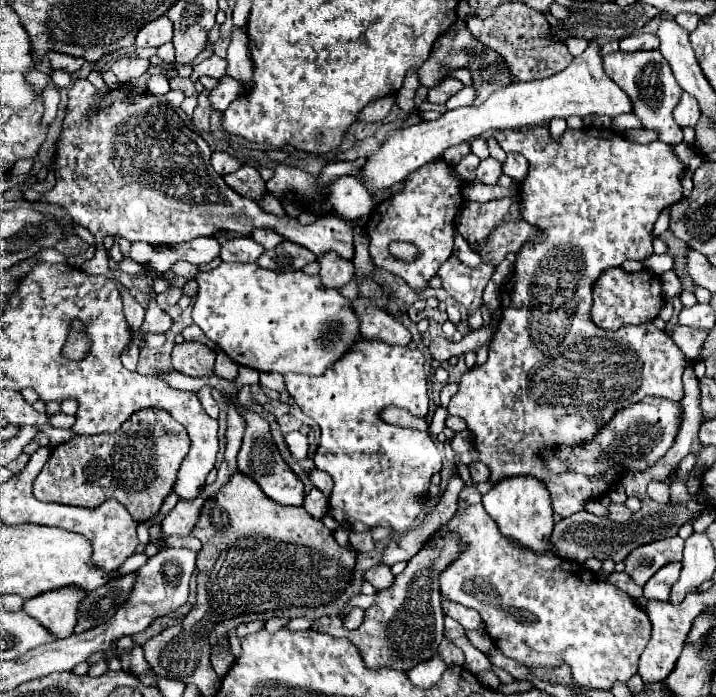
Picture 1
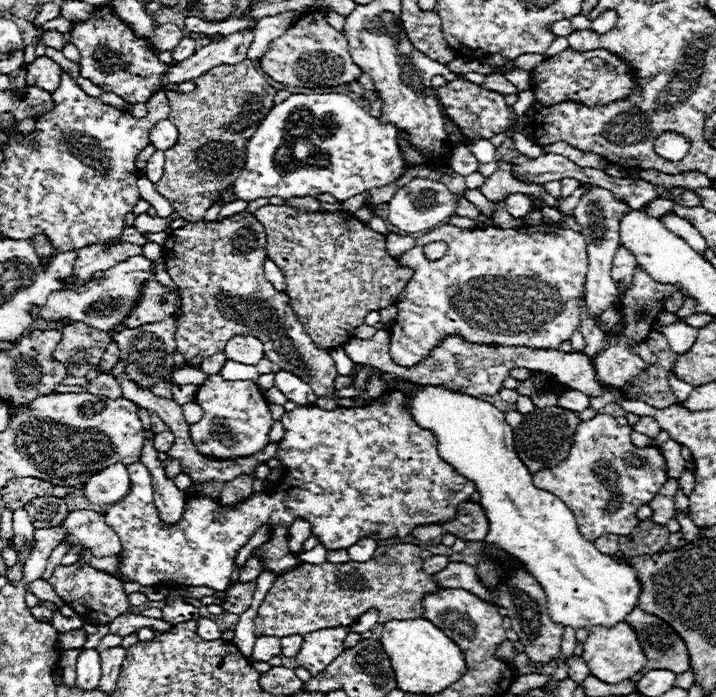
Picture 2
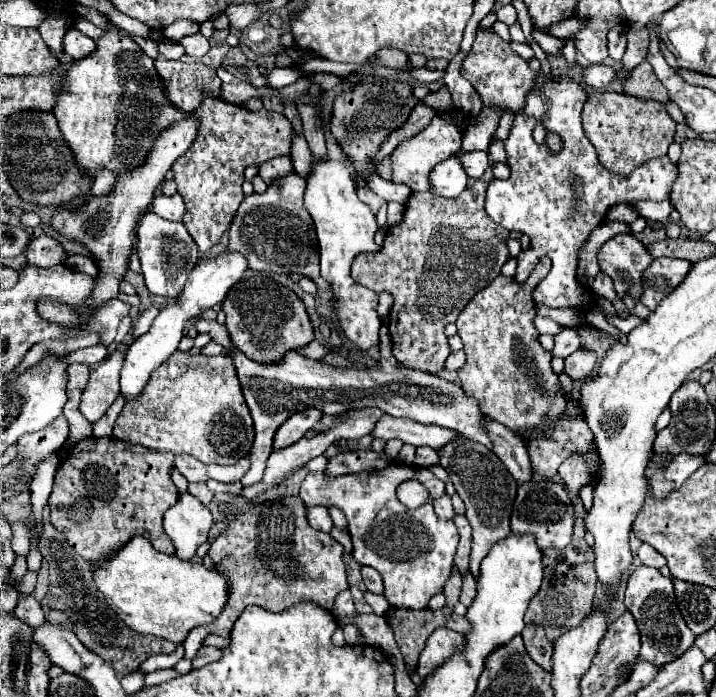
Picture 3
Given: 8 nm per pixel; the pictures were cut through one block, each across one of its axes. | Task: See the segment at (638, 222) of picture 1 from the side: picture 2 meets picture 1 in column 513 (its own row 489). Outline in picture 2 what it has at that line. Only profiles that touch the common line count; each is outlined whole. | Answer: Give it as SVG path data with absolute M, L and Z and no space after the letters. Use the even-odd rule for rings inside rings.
M384 392L382 396L378 396L376 400L368 402L368 406L364 408L336 408L336 410L322 410L318 406L298 406L296 410L292 412L284 412L284 416L280 418L280 422L284 424L284 438L280 440L280 450L278 450L278 456L288 468L290 472L276 484L276 488L272 488L270 492L262 492L262 494L252 494L252 498L244 500L244 504L240 504L238 508L222 508L216 500L204 496L204 498L198 498L198 496L190 496L186 506L184 506L184 518L176 524L176 526L164 526L160 516L158 516L158 510L154 506L154 498L152 498L152 476L148 472L148 468L144 468L142 462L136 462L132 466L128 466L128 472L130 472L130 478L132 478L132 490L128 492L128 498L122 498L120 502L116 502L116 506L110 506L106 508L106 522L108 526L112 526L112 530L116 530L116 534L120 534L120 542L122 542L122 552L118 554L118 560L120 560L120 572L126 580L136 580L140 582L142 586L154 586L154 584L174 584L174 582L180 582L184 586L208 586L216 592L224 592L230 584L230 576L232 576L232 558L234 554L246 544L246 540L264 524L264 522L270 522L272 524L272 538L262 544L260 548L256 548L256 554L260 554L264 558L264 566L266 568L272 568L276 574L284 574L288 570L292 570L294 566L300 564L298 558L292 556L292 552L288 550L288 528L290 524L296 520L296 518L306 518L310 524L312 524L312 534L316 534L316 538L320 538L320 542L328 548L328 550L338 550L338 548L350 548L352 544L356 544L358 540L362 538L376 538L376 540L386 540L386 538L392 538L392 536L408 536L416 526L420 524L444 524L444 522L450 522L454 520L456 516L456 510L462 502L466 502L470 498L472 492L476 492L476 486L472 480L464 478L462 474L456 474L456 470L444 462L440 456L438 456L438 440L436 436L430 432L430 430L424 430L420 428L410 410L406 408L406 396L400 394L400 392Z

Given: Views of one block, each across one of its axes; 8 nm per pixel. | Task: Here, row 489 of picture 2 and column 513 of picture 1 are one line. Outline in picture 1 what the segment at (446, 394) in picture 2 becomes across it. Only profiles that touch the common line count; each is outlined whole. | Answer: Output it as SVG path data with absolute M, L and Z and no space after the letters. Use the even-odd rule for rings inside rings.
M512 476L498 482L486 496L482 496L486 512L498 522L502 534L514 538L524 548L534 552L554 552L548 538L554 528L552 520L552 498L546 484L534 476Z

